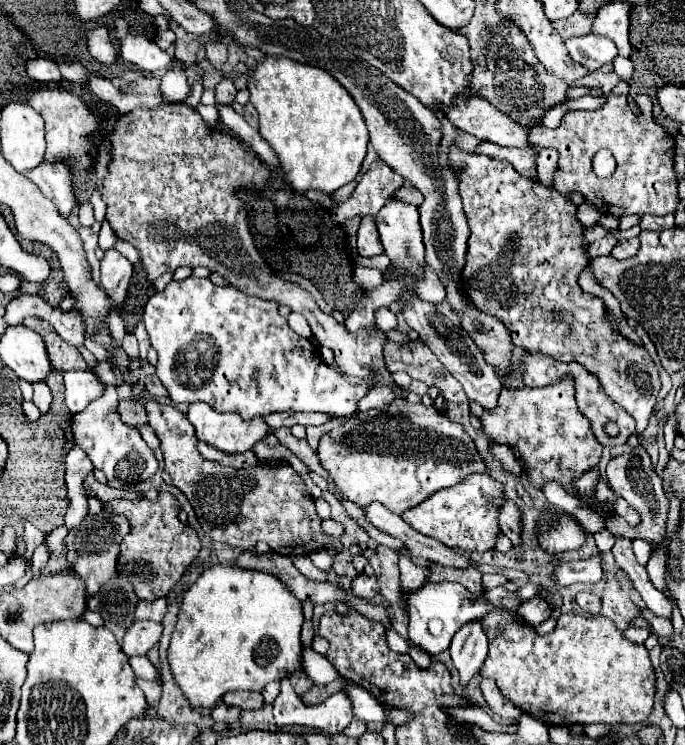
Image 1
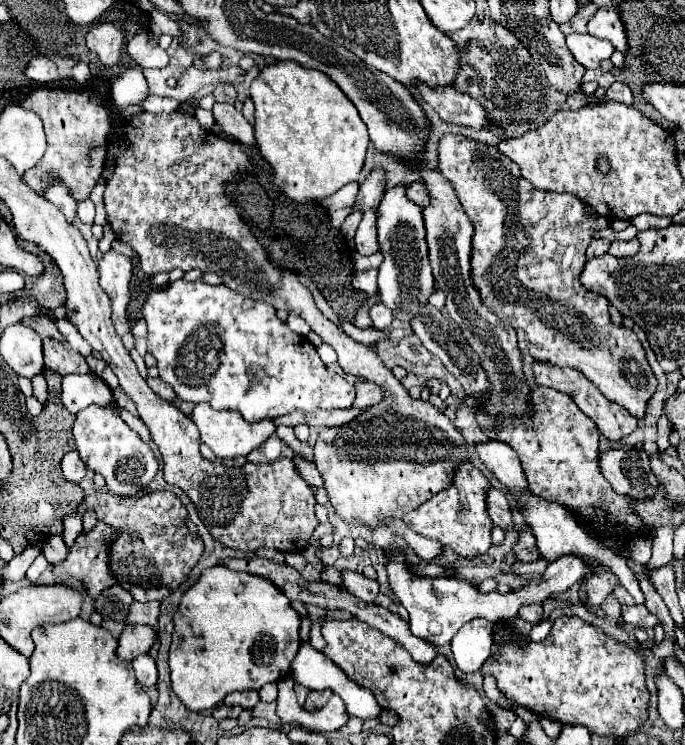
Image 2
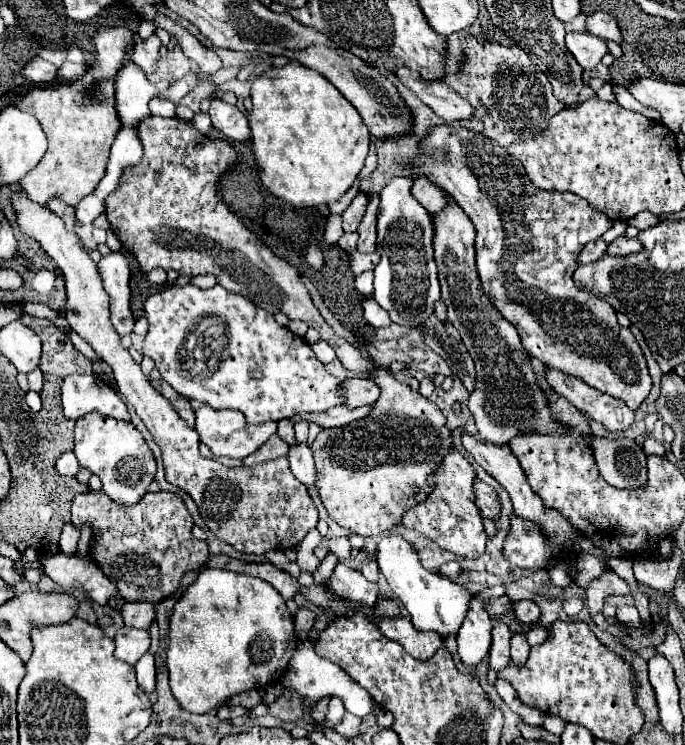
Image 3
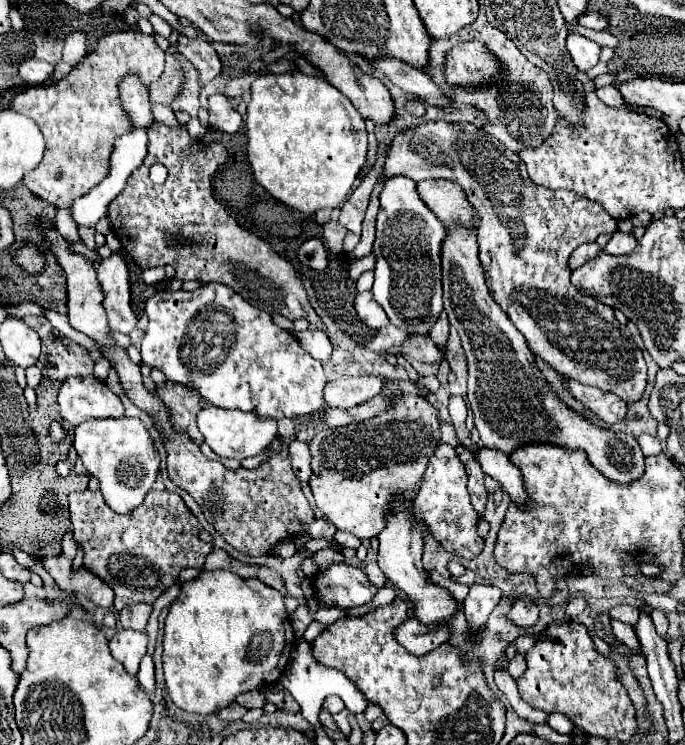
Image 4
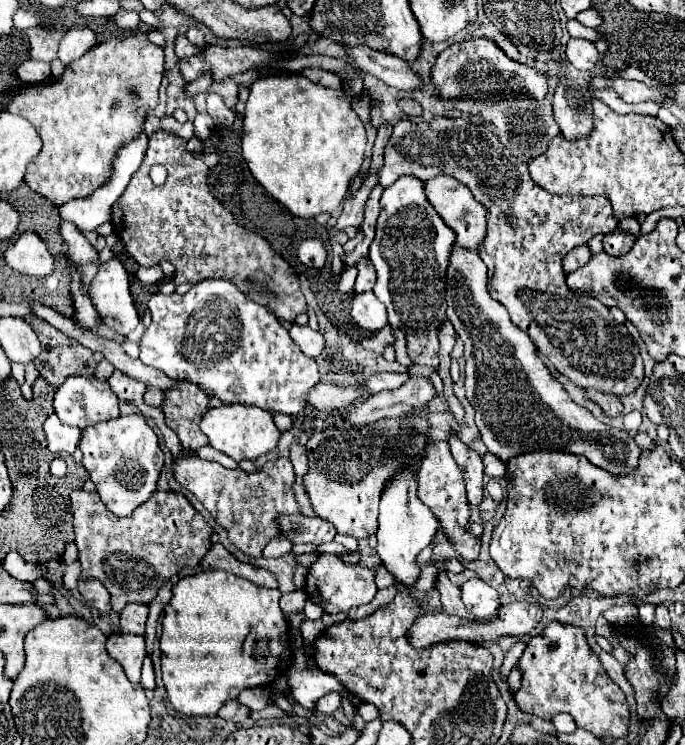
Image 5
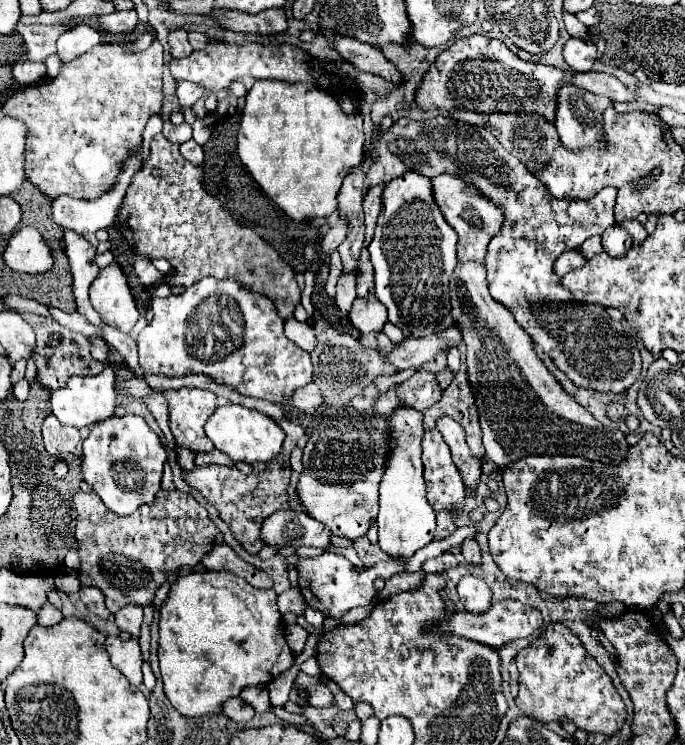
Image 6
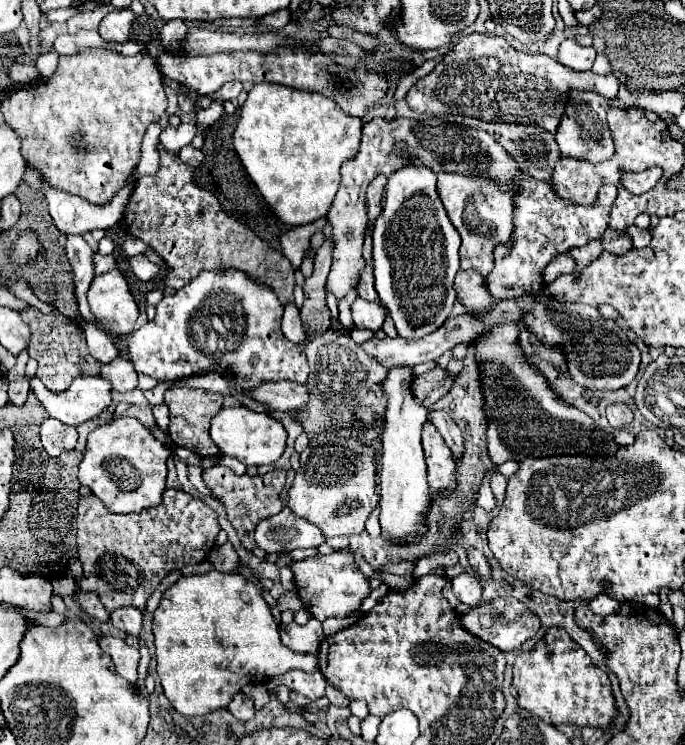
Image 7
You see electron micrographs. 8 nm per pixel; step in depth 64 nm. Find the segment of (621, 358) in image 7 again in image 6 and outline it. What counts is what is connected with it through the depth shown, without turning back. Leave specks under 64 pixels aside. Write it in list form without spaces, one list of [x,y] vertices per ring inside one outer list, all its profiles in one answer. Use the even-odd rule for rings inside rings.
[[[400,118],[382,136],[376,126],[370,158],[358,168],[352,168],[340,188],[338,210],[350,220],[348,238],[338,246],[344,272],[356,270],[364,244],[362,198],[366,190],[374,184],[390,182],[408,170],[426,178],[444,172],[454,174],[478,188],[482,196],[498,202],[506,220],[486,250],[484,264],[488,268],[490,294],[512,312],[514,320],[576,386],[618,394],[640,378],[642,360],[636,340],[628,338],[622,326],[610,324],[610,316],[602,304],[580,306],[562,286],[562,278],[554,274],[554,262],[562,252],[578,248],[590,236],[604,234],[604,230],[616,224],[612,212],[614,188],[604,188],[590,200],[554,200],[550,192],[538,184],[538,178],[486,128],[476,128],[454,118],[432,118],[424,122]]]

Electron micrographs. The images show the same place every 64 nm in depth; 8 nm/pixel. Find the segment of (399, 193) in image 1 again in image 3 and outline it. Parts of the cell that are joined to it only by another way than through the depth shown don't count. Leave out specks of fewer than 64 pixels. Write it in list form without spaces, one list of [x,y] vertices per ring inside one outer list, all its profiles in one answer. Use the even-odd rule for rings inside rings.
[[[416,178],[410,192],[430,214],[434,214],[446,206],[444,190],[436,184],[432,184],[428,178]]]

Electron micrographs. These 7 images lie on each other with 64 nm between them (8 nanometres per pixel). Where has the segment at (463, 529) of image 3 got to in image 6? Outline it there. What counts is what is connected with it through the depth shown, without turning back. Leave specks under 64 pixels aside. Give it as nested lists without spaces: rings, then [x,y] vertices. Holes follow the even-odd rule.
[[[430,430],[422,440],[422,464],[426,480],[426,498],[436,512],[450,510],[454,518],[462,514],[466,490],[462,476],[452,462],[450,448],[438,430]],[[466,538],[462,542],[462,556],[472,566],[478,566],[480,564],[480,548],[478,548],[478,542],[474,538]]]

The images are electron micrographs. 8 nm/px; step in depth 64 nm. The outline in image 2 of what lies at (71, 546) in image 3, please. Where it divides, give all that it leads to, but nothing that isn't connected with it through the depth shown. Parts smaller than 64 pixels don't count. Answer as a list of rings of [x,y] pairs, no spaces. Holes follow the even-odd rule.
[[[78,512],[64,516],[64,542],[68,546],[74,544],[74,538],[82,532],[82,516]]]

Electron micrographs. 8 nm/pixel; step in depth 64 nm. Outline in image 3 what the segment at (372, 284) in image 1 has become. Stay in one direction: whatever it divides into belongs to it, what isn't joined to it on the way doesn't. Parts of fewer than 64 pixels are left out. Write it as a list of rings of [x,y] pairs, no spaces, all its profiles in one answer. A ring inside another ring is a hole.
[[[364,272],[364,274],[356,276],[356,290],[358,290],[360,294],[366,294],[366,296],[370,296],[370,294],[374,292],[372,278],[374,278],[374,272]]]

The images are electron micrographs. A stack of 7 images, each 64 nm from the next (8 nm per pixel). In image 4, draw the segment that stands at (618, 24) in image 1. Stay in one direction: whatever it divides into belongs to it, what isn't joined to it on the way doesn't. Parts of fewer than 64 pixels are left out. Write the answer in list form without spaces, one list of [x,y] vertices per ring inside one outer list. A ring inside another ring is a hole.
[[[590,12],[590,14],[580,16],[580,26],[592,28],[592,30],[606,30],[608,28],[608,20],[606,20],[606,16],[602,16],[598,12]]]

